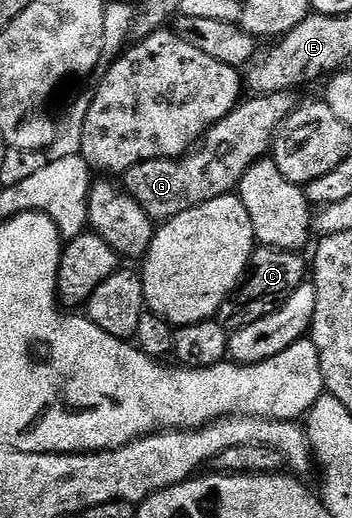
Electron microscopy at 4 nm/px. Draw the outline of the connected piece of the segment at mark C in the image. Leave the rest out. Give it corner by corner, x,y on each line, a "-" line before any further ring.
256,247
251,254
251,261
247,263
247,271
239,281
239,287
219,308
217,319
223,329
230,334
249,326
249,322
257,322
257,318
265,318
276,312
293,294
293,290
297,290
308,279
309,264
301,257
299,252

